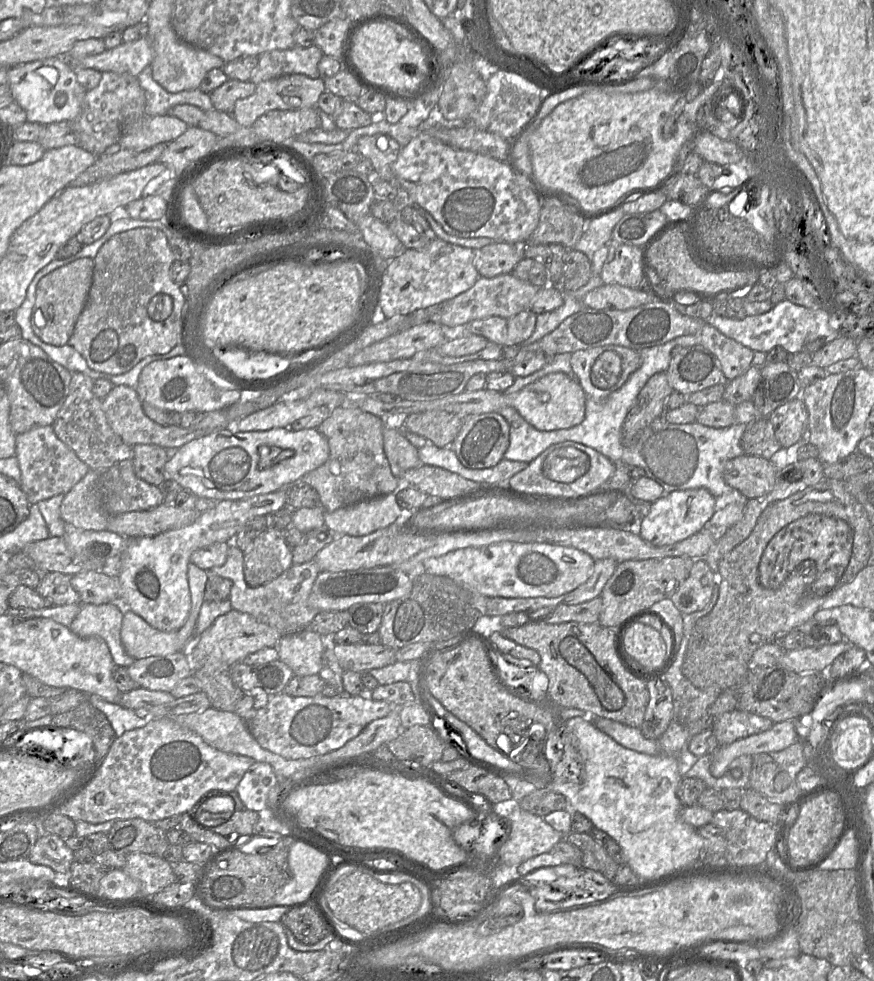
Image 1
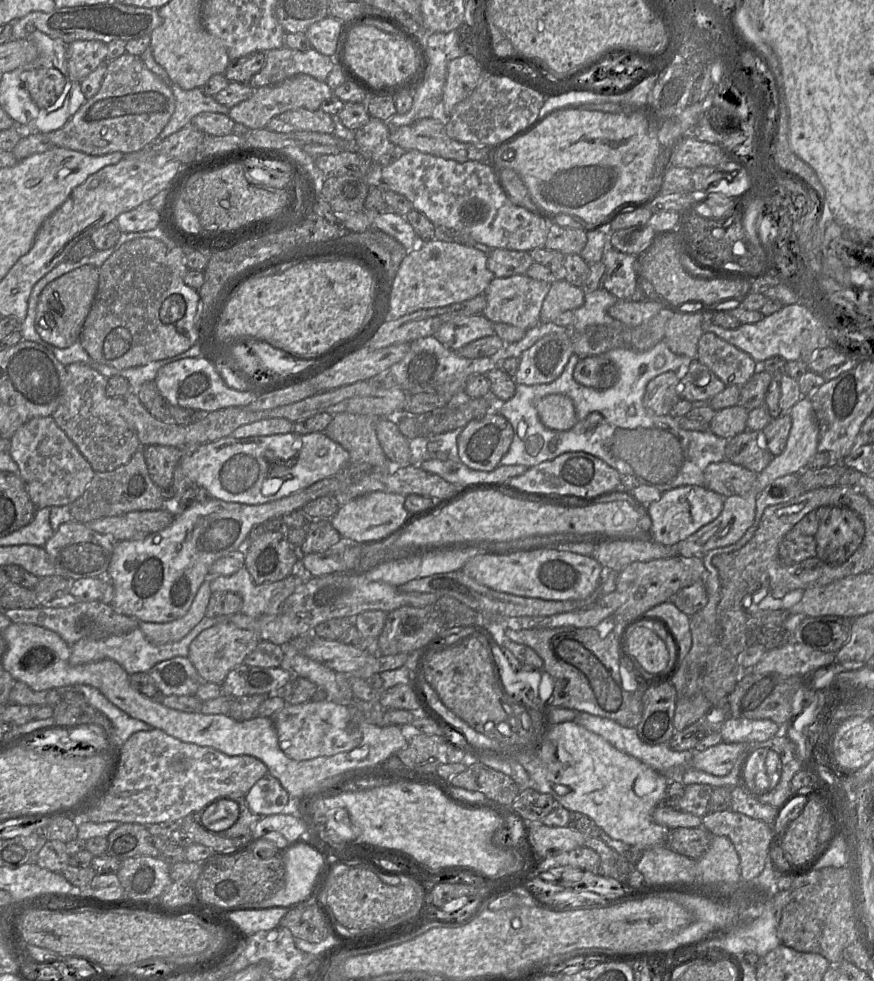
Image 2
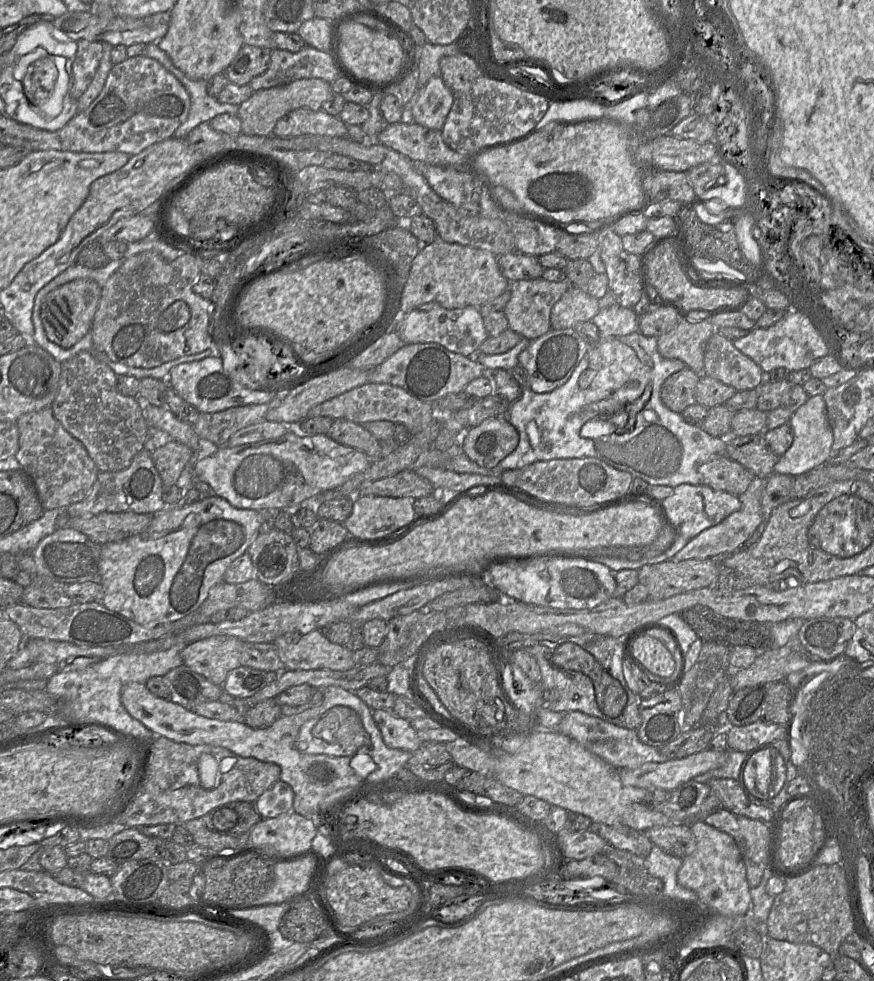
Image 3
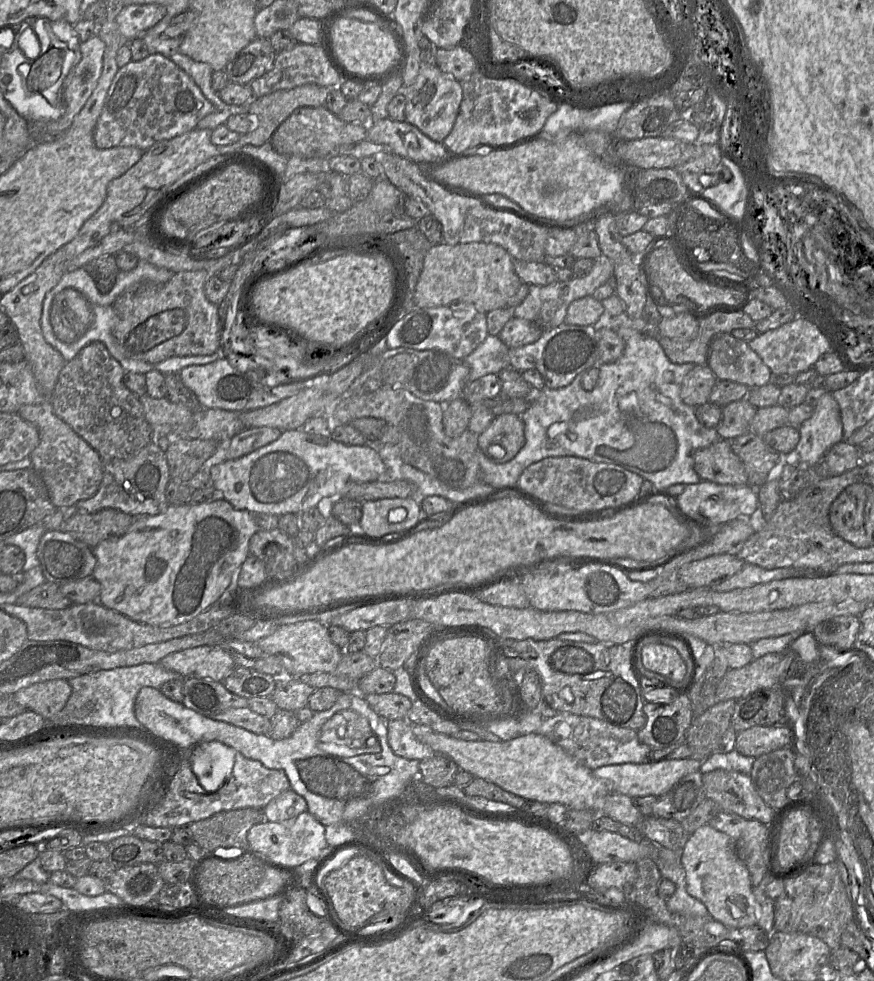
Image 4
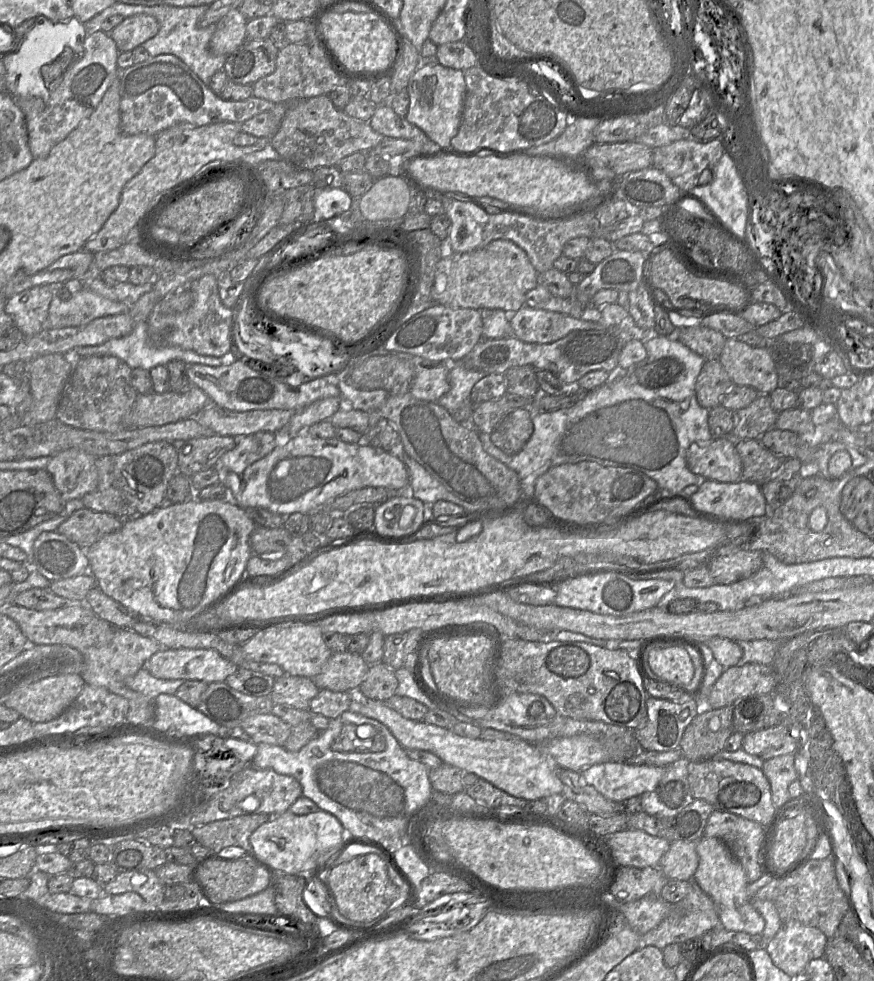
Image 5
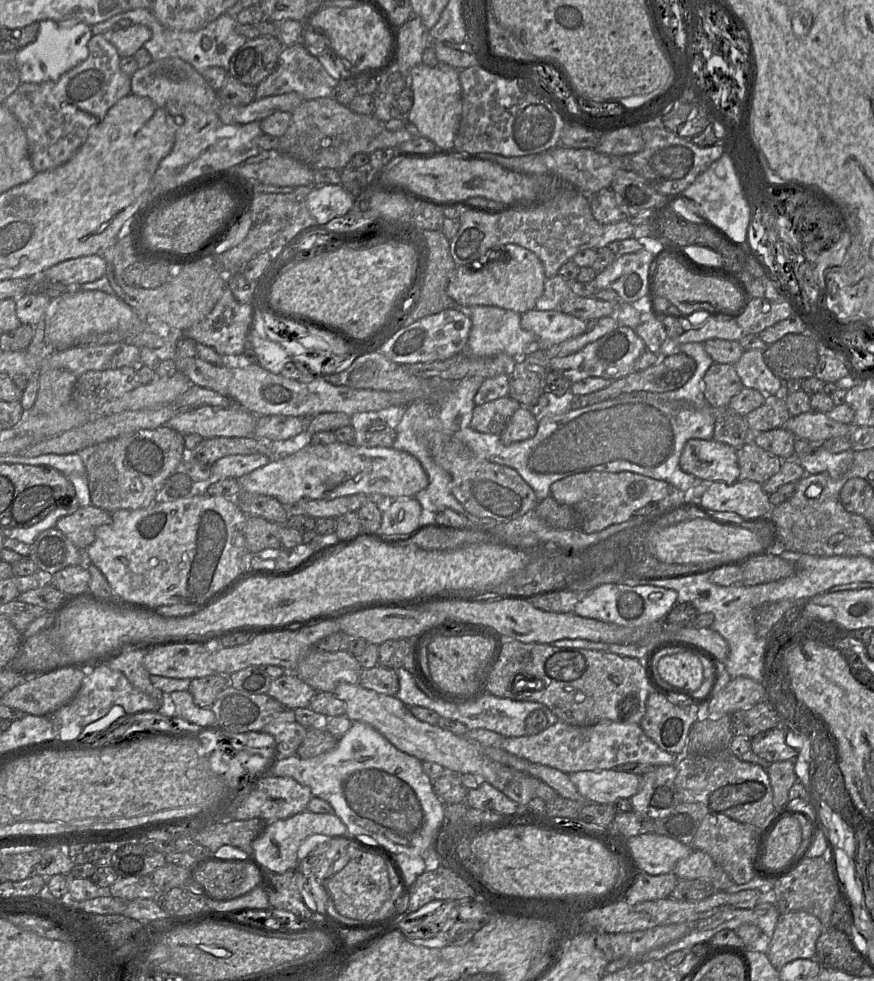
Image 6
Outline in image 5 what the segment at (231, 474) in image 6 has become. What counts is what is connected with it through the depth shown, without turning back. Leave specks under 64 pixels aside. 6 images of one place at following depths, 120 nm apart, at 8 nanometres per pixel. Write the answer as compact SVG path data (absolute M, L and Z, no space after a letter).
M257 432L237 439L236 446L224 453L213 468L223 473L242 473L249 465L265 457L279 444L280 435Z

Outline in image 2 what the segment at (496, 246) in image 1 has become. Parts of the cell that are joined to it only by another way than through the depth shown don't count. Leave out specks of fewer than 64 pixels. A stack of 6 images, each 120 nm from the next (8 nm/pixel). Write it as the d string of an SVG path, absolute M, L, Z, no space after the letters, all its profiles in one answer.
M493 248L487 253L487 267L495 277L525 274L534 262L528 251Z

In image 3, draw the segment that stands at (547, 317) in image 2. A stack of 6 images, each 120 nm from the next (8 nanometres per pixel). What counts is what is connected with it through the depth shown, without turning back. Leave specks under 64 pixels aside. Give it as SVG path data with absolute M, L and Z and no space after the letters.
M572 286L552 307L551 328L554 330L573 328L579 322L591 321L599 310L598 299L582 288Z

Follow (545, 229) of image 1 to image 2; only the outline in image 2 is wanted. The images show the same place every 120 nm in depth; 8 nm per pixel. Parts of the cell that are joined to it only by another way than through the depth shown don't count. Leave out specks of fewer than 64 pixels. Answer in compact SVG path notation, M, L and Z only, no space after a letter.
M550 222L545 246L564 255L580 254L587 242L587 229L572 226L561 226Z

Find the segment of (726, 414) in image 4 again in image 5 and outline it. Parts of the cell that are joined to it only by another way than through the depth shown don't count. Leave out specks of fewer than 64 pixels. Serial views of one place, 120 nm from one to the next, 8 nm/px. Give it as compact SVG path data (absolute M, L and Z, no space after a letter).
M760 394L749 406L733 411L734 441L759 439L765 432L775 428L778 412L772 406L768 395Z

